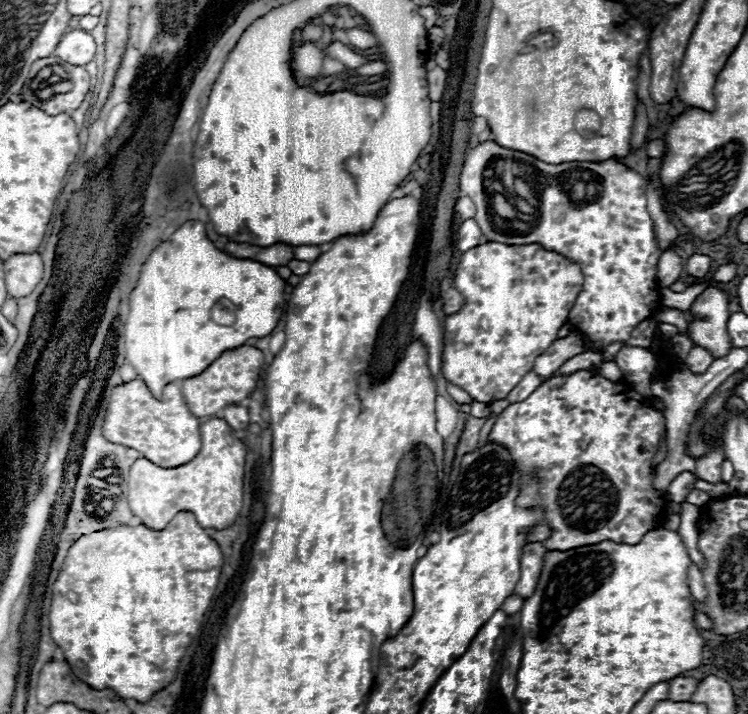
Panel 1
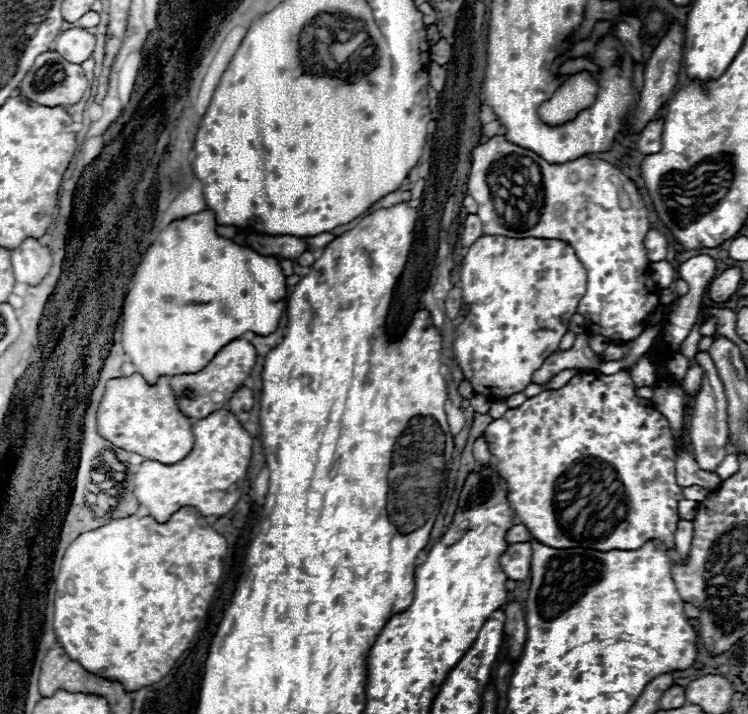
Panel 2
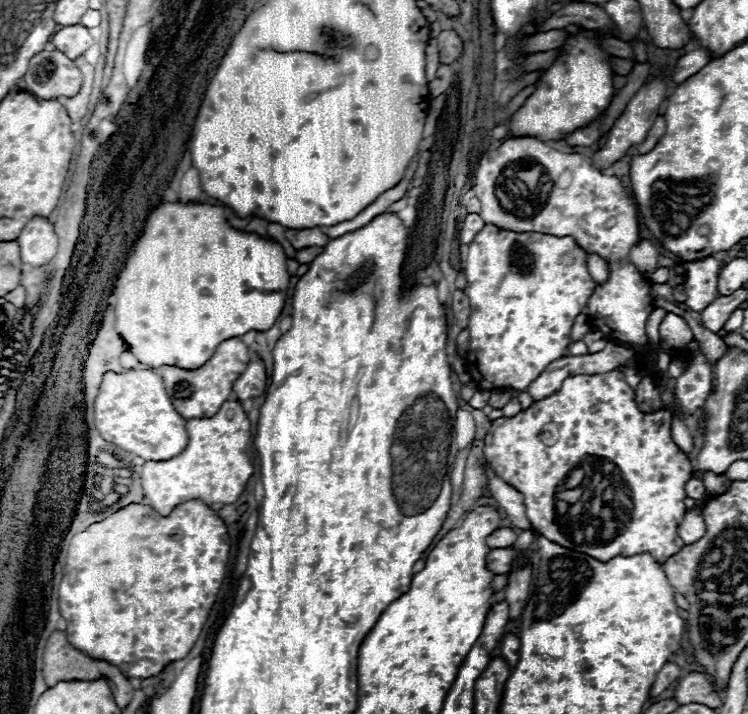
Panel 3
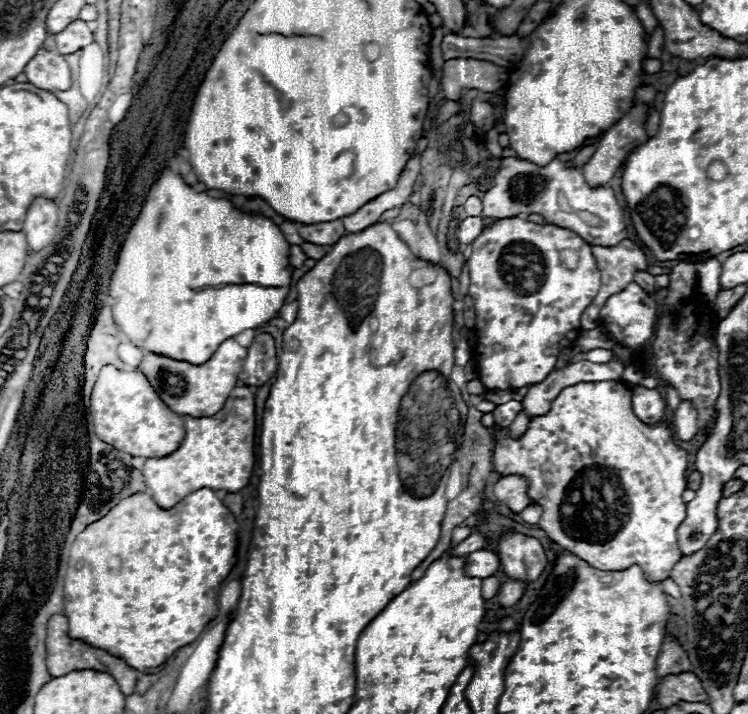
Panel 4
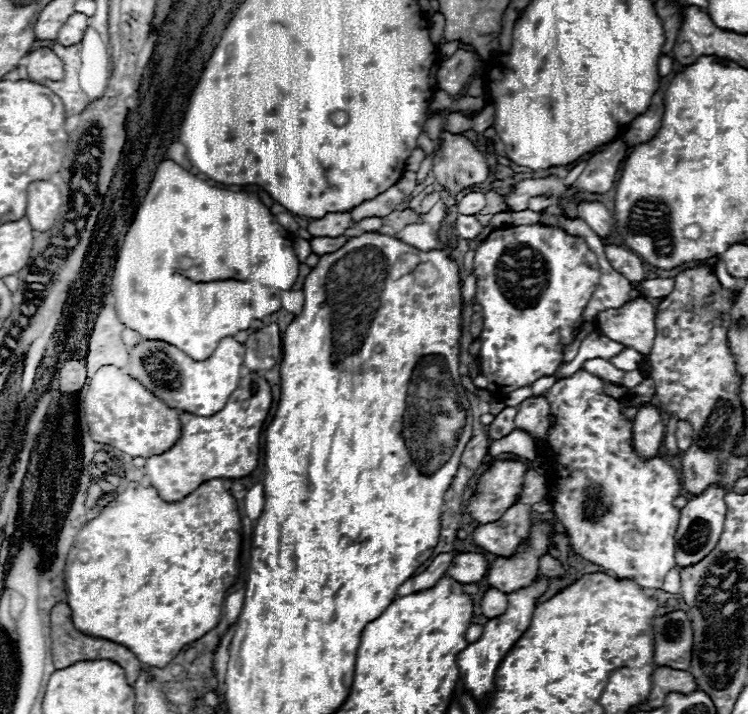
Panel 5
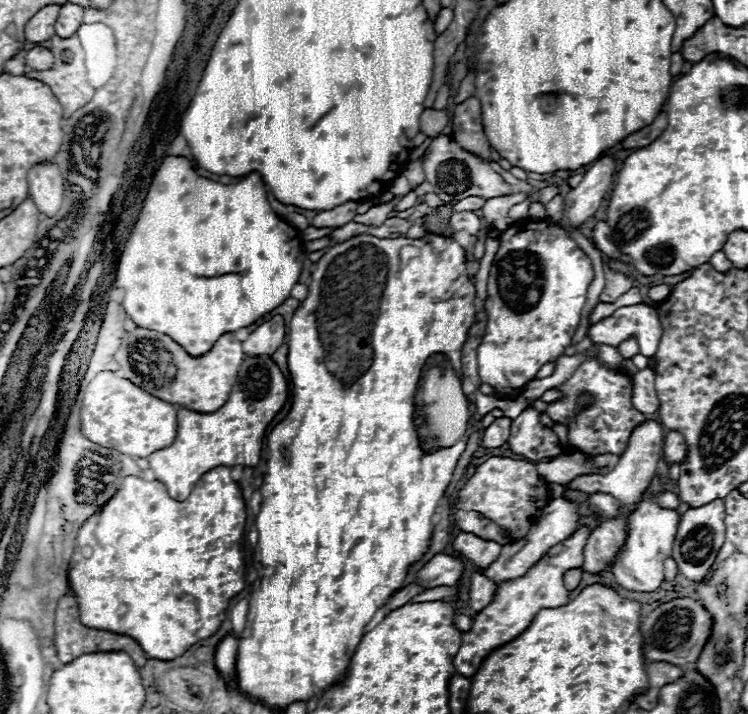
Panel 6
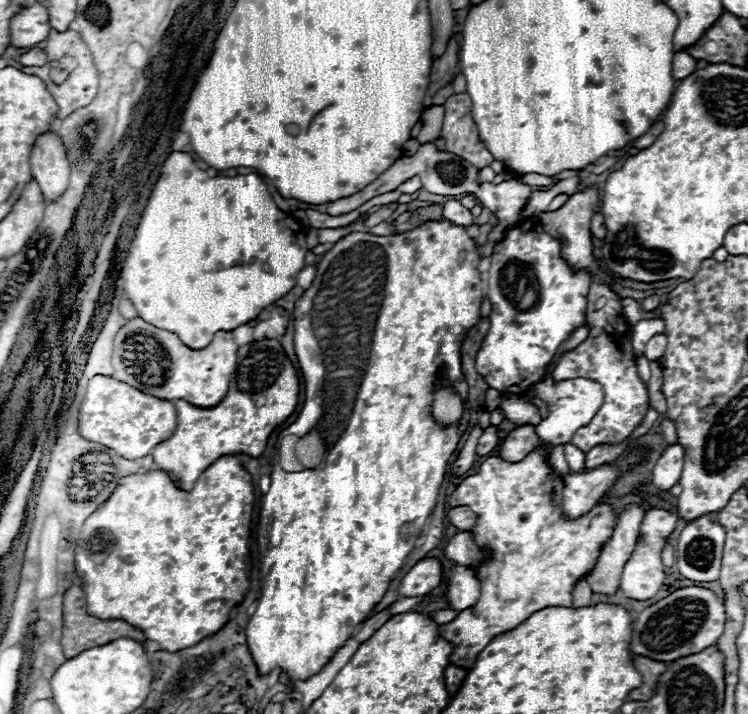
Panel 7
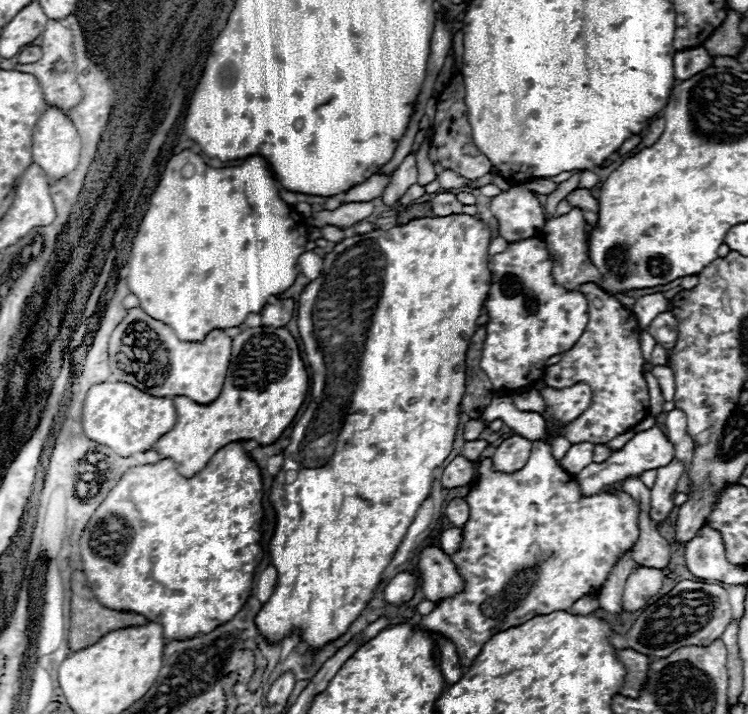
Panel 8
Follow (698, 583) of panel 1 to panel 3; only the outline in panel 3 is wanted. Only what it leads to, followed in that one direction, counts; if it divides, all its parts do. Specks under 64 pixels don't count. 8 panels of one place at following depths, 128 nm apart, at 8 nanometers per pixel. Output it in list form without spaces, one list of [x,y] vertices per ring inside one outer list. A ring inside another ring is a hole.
[[[706,490],[704,496],[696,502],[696,506],[684,514],[684,520],[678,528],[678,534],[680,534],[684,544],[694,544],[696,540],[700,540],[706,534],[706,522],[702,516],[702,506],[706,504],[708,498],[710,498],[710,492]]]

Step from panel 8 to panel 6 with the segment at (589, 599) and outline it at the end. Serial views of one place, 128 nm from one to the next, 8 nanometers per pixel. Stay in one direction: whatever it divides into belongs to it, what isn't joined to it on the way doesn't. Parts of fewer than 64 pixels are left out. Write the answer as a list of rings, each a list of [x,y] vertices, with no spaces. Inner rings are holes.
[[[576,568],[576,570],[568,570],[566,576],[564,576],[564,586],[572,592],[580,586],[580,580],[582,580],[582,570]]]

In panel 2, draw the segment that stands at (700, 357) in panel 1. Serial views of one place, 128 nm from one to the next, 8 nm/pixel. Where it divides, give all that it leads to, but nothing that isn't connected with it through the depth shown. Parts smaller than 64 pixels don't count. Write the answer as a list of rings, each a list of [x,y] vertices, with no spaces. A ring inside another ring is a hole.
[[[692,360],[688,372],[682,378],[682,390],[686,396],[696,396],[700,386],[702,386],[702,368],[696,364],[696,360]]]

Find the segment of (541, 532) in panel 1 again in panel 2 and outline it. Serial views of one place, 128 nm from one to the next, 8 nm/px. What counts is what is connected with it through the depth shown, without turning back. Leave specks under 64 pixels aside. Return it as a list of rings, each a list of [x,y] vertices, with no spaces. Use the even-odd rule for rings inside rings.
[[[524,524],[512,526],[512,528],[508,530],[508,534],[506,534],[506,542],[508,542],[508,544],[514,544],[514,542],[526,542],[526,540],[530,540],[530,532],[528,532],[528,528],[526,528]]]

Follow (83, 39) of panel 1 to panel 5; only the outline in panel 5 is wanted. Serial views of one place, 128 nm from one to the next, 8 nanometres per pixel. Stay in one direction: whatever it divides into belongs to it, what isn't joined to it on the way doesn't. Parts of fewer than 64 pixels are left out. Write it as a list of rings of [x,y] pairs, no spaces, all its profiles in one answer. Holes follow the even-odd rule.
[[[74,12],[74,14],[64,22],[64,26],[58,30],[58,38],[56,38],[56,40],[58,40],[60,44],[66,44],[66,46],[78,44],[78,42],[82,40],[82,36],[84,36],[86,20],[88,20],[86,14]]]

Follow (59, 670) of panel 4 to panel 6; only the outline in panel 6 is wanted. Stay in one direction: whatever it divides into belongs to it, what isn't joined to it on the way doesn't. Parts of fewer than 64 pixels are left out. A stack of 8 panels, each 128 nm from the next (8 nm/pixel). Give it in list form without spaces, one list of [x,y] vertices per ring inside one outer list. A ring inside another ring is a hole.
[[[66,594],[58,600],[58,606],[56,606],[56,634],[54,634],[54,646],[56,646],[56,652],[58,652],[58,658],[60,662],[68,664],[70,660],[82,656],[82,654],[90,654],[90,652],[110,652],[110,650],[126,650],[130,652],[132,660],[142,668],[148,660],[146,652],[140,648],[140,644],[136,640],[132,640],[130,636],[126,634],[114,634],[114,632],[108,632],[108,630],[96,630],[96,628],[88,628],[84,626],[80,620],[78,620],[78,612],[76,612],[76,596],[74,594]]]

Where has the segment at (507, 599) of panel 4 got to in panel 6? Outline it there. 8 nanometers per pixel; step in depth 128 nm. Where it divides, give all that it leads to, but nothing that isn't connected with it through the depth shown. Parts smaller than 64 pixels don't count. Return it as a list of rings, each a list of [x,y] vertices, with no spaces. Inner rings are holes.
[[[564,496],[552,500],[548,506],[546,506],[546,512],[542,514],[542,518],[538,520],[538,524],[534,524],[534,528],[530,528],[530,534],[526,536],[526,540],[518,542],[518,544],[506,544],[502,546],[502,552],[498,556],[498,560],[494,564],[490,564],[490,568],[484,572],[490,580],[494,580],[496,584],[502,582],[502,580],[512,580],[512,578],[518,578],[518,576],[524,576],[526,570],[536,564],[544,554],[546,554],[546,548],[566,540],[566,536],[570,536],[576,526],[578,526],[578,520],[580,520],[580,504],[574,502],[574,500],[568,500]]]

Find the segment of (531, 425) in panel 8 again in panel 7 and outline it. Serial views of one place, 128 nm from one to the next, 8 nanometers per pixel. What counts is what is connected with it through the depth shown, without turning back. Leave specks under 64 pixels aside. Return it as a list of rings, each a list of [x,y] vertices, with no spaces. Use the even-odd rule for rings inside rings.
[[[526,396],[504,398],[498,408],[504,412],[504,418],[508,418],[510,422],[514,422],[516,426],[522,426],[522,424],[536,426],[540,422],[538,408]]]

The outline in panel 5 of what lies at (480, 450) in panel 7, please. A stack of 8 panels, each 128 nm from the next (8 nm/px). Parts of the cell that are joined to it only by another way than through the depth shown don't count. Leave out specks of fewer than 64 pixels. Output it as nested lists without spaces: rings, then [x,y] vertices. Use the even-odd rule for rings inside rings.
[[[506,406],[496,418],[494,422],[488,426],[488,436],[492,440],[500,440],[504,436],[508,436],[514,430],[514,416],[516,416],[516,408],[514,406]]]

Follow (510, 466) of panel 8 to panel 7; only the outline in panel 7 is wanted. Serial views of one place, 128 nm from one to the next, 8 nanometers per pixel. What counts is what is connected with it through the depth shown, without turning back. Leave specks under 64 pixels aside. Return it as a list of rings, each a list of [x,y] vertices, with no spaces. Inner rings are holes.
[[[518,426],[500,444],[500,458],[506,462],[524,460],[538,446],[538,434],[534,426]]]

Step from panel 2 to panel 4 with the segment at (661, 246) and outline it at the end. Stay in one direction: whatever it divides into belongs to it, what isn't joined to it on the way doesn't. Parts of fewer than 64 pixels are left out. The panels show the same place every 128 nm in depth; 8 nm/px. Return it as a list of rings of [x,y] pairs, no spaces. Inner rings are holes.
[[[622,240],[618,246],[612,246],[612,248],[592,246],[592,252],[598,260],[602,284],[600,284],[598,296],[582,314],[582,330],[588,330],[588,316],[595,321],[606,300],[612,294],[618,294],[620,290],[624,290],[632,282],[632,276],[636,270],[648,268],[646,254],[632,240]]]

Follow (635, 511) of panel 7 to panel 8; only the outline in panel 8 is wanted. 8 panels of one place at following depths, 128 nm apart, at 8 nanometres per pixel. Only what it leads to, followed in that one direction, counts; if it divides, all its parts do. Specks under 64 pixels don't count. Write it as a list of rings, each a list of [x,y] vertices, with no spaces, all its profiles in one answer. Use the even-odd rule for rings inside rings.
[[[626,552],[618,564],[614,566],[606,586],[600,590],[598,594],[598,600],[600,600],[600,606],[608,612],[608,614],[614,614],[616,618],[620,618],[622,614],[622,596],[624,596],[624,584],[628,580],[628,576],[634,572],[634,562],[632,562],[632,554]]]

